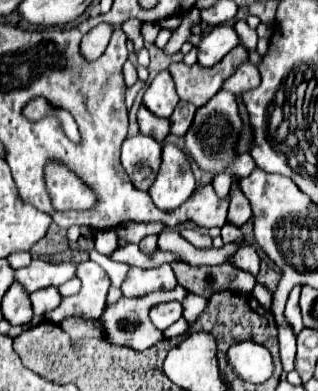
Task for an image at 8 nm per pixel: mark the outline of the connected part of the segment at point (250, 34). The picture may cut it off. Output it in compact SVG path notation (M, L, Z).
M239 20L236 24L236 32L248 50L255 50L258 42L258 35L255 29L251 29L245 20Z

